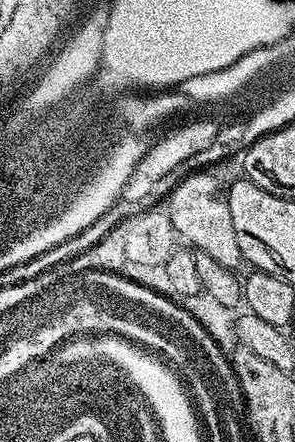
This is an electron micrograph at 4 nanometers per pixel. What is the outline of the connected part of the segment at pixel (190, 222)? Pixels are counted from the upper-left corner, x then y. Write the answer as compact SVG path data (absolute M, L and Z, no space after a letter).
M201 170L185 176L174 189L169 191L168 196L155 206L154 211L158 216L167 217L176 235L189 242L192 249L209 254L218 264L232 270L238 269L239 264L242 265L244 258L238 240L235 238L235 226L231 219L228 197L225 195L223 184L221 186L220 182L211 175L211 172Z

